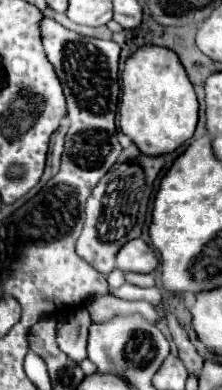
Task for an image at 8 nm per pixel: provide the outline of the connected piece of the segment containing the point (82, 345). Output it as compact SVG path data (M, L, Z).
M76 306L68 312L68 322L58 330L58 348L74 362L82 362L86 358L86 338L88 338L90 316L86 308Z

